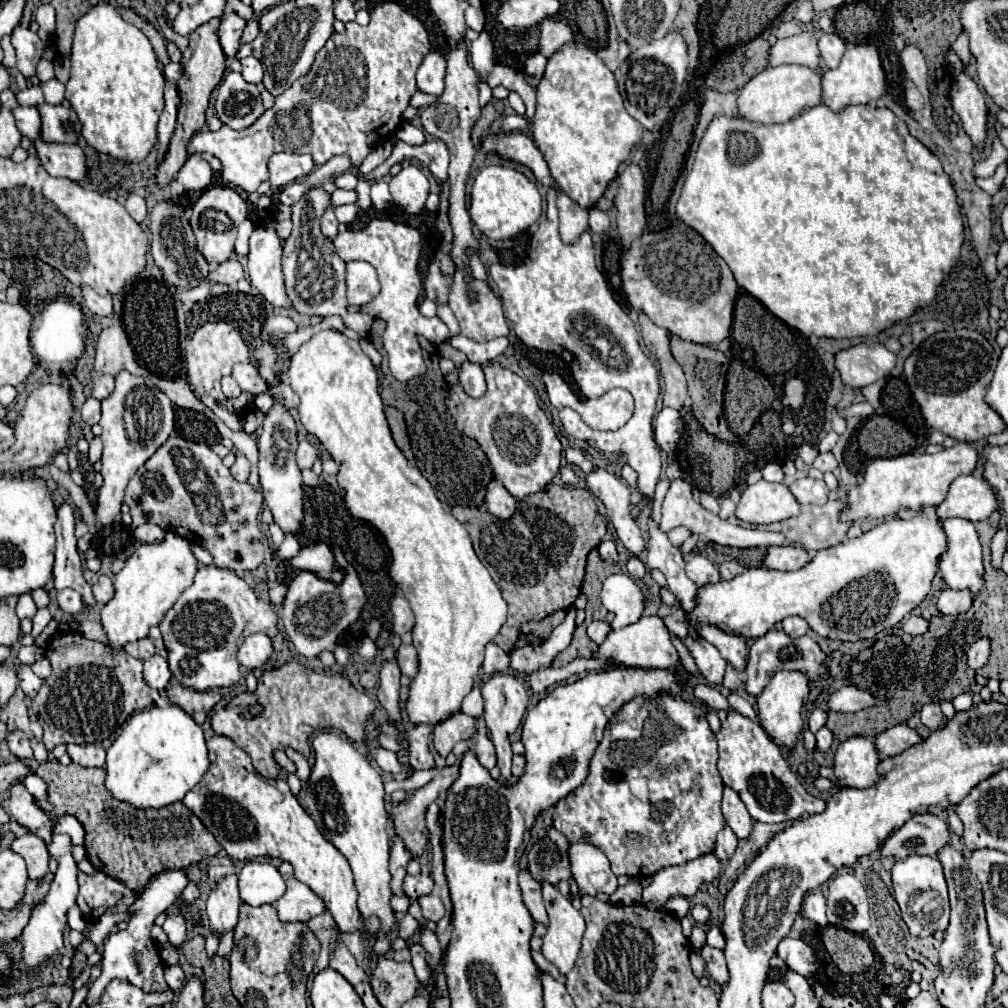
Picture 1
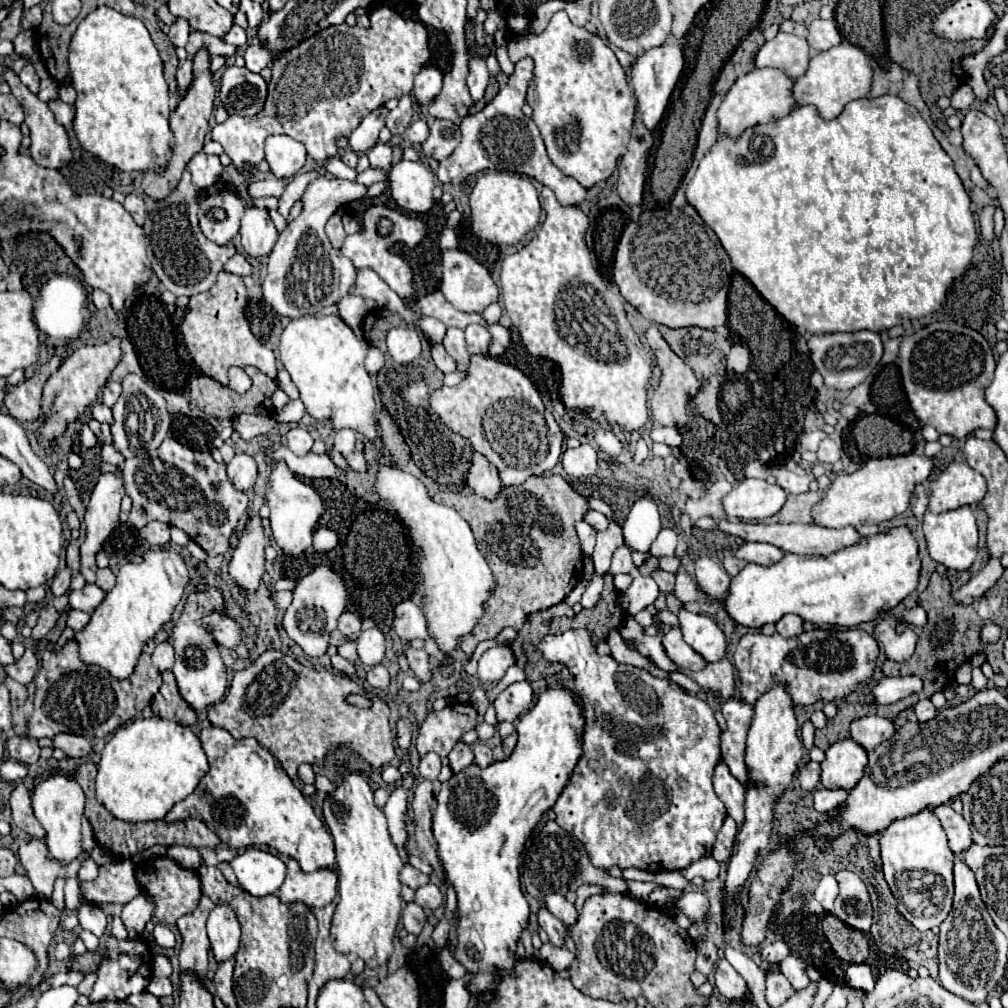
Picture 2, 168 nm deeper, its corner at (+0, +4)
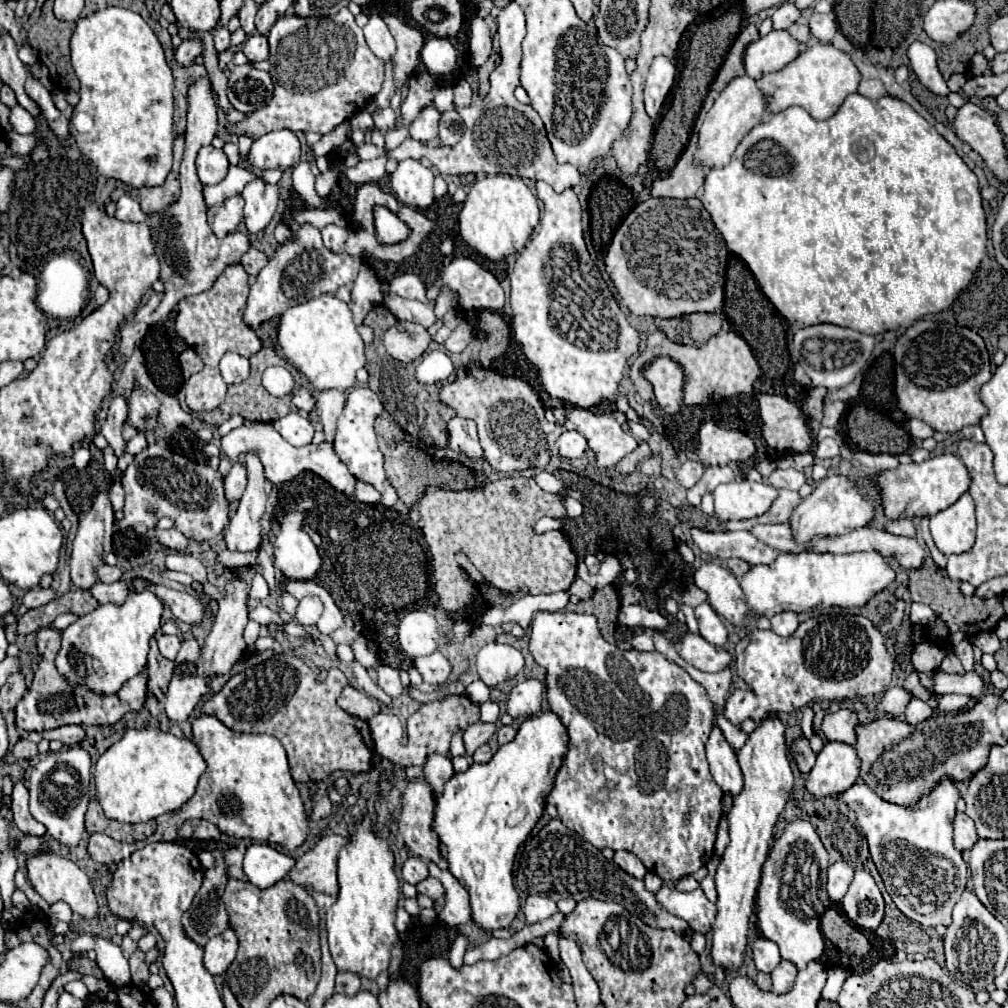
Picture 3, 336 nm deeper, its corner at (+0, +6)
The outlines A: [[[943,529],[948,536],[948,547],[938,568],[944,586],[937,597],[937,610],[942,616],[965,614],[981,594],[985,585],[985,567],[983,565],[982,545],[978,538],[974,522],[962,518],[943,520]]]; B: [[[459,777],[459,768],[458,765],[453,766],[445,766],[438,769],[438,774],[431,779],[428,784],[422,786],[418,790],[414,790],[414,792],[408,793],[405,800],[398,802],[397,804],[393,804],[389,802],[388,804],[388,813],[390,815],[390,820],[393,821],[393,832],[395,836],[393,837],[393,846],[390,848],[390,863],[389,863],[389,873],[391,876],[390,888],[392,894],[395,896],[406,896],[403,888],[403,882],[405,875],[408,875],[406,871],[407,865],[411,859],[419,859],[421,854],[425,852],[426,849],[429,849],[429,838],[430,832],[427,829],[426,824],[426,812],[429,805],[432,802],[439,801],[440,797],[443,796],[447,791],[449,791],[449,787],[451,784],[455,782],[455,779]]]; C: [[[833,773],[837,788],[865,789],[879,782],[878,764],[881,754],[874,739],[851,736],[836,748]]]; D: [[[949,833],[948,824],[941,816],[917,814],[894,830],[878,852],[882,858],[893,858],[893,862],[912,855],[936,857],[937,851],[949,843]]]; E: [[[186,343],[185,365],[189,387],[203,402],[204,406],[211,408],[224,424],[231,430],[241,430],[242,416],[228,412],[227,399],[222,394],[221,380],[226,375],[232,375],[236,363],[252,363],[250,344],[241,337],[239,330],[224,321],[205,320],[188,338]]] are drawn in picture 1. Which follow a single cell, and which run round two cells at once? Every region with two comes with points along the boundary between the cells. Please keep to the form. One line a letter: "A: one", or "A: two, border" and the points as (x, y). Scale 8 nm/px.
A: two, border (944, 586), (948, 586), (953, 590), (966, 590), (972, 600)
B: two, border (395, 836), (400, 839), (400, 842), (412, 858)
C: one
D: one
E: one

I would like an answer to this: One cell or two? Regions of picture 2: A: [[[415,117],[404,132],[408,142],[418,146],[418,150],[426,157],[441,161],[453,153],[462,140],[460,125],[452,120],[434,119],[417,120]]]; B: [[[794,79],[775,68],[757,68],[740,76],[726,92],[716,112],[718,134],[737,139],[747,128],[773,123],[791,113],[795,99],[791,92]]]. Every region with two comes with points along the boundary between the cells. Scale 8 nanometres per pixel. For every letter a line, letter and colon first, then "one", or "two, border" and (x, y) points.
A: two, border (429, 122), (429, 134), (418, 146)
B: one

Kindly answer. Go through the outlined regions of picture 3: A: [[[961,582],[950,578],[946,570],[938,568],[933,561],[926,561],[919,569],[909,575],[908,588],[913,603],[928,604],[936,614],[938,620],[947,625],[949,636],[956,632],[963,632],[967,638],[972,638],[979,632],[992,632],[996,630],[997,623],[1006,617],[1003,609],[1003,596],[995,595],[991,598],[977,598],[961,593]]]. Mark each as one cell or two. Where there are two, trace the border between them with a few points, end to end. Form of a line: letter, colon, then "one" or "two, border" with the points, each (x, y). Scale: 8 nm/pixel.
A: one

